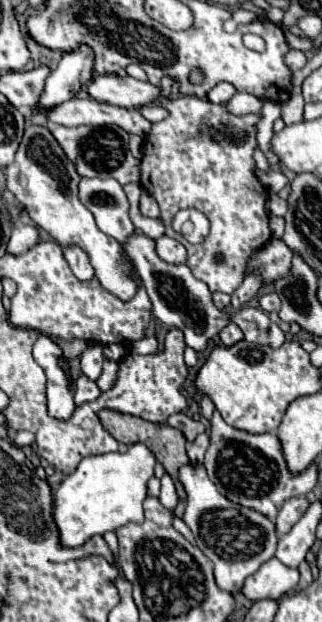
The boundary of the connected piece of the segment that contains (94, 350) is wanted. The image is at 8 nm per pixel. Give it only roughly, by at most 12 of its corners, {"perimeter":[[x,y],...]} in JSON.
{"perimeter":[[88,343],[82,371],[96,381],[102,373],[102,345]]}

